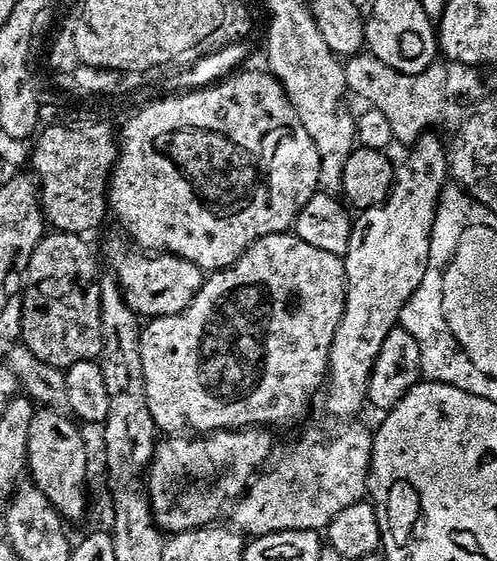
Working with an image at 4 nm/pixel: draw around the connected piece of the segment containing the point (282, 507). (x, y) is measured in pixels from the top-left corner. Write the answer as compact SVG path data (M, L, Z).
M337 420L334 421L337 422L334 426L307 431L298 446L291 447L277 463L274 461L268 468L262 469L250 482L248 490L233 503L231 507L232 525L245 536L270 534L280 530L321 532L328 527L331 519L339 516L343 508L347 508L347 504L362 501L366 497L369 484L373 430L365 427L361 422L353 421L357 420Z

